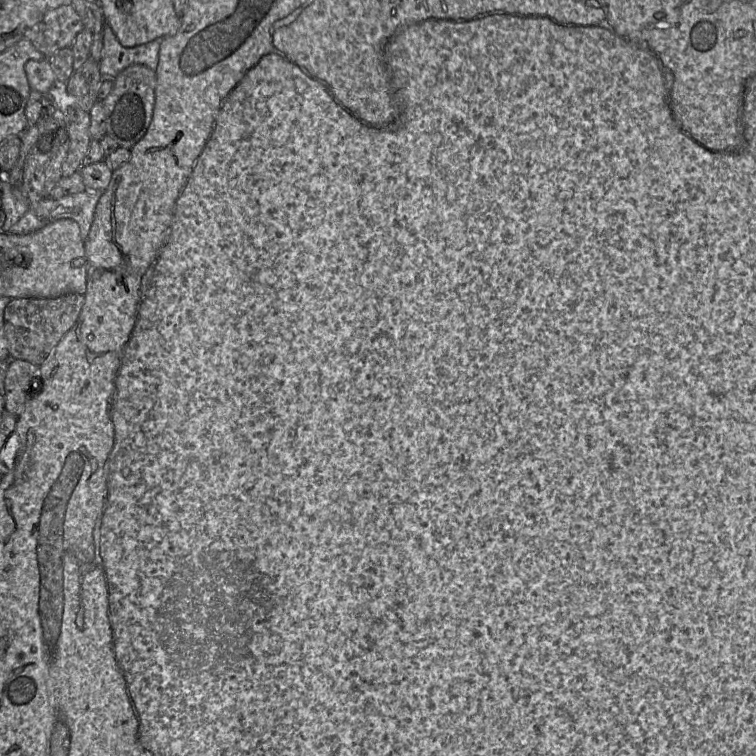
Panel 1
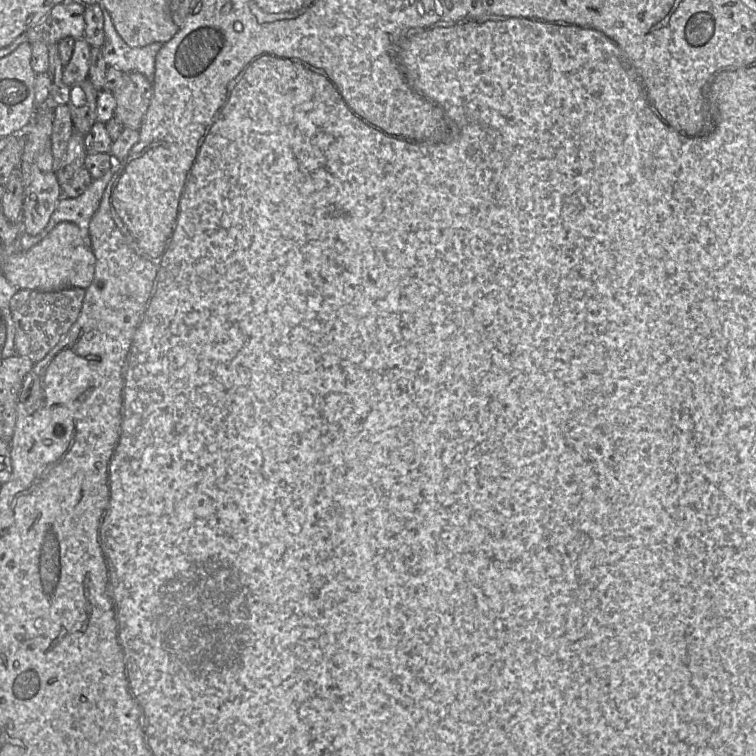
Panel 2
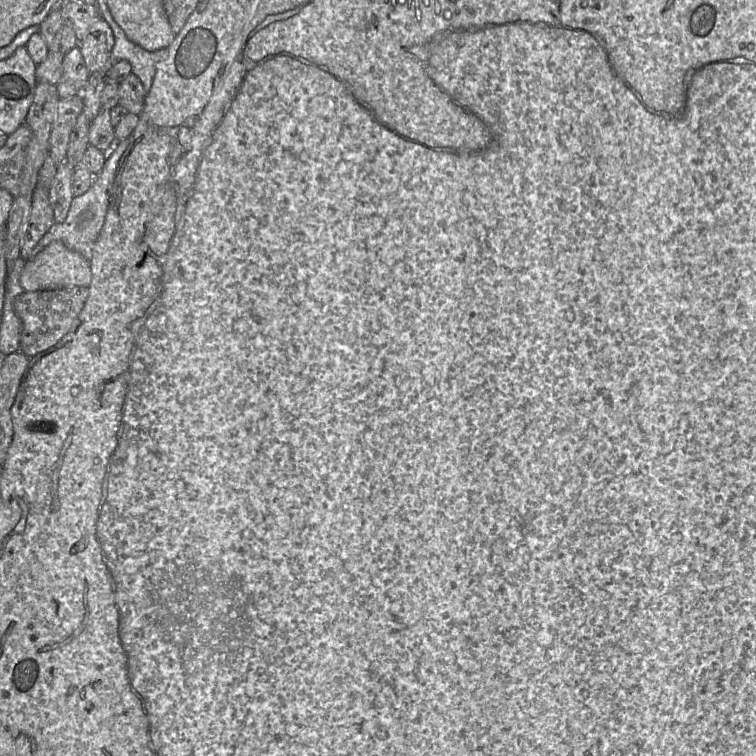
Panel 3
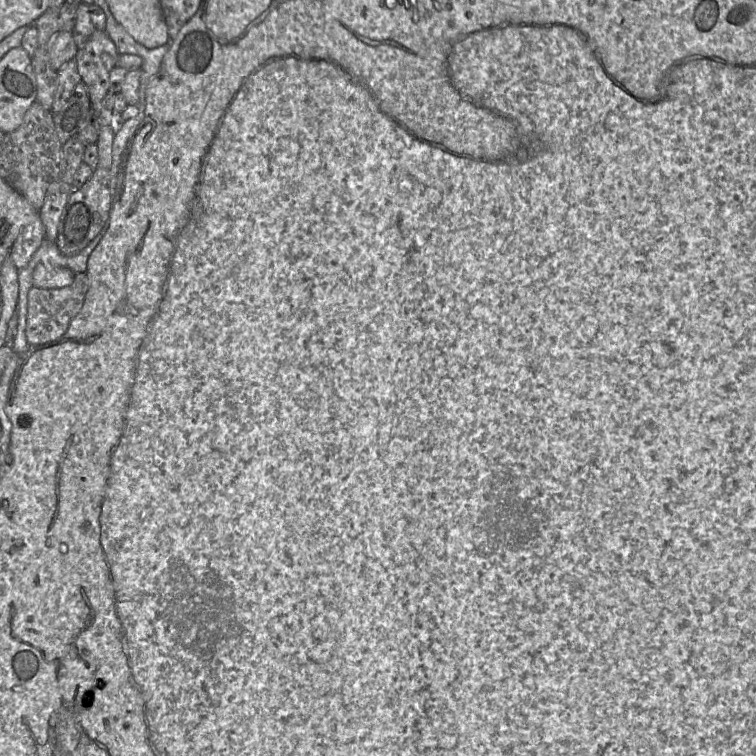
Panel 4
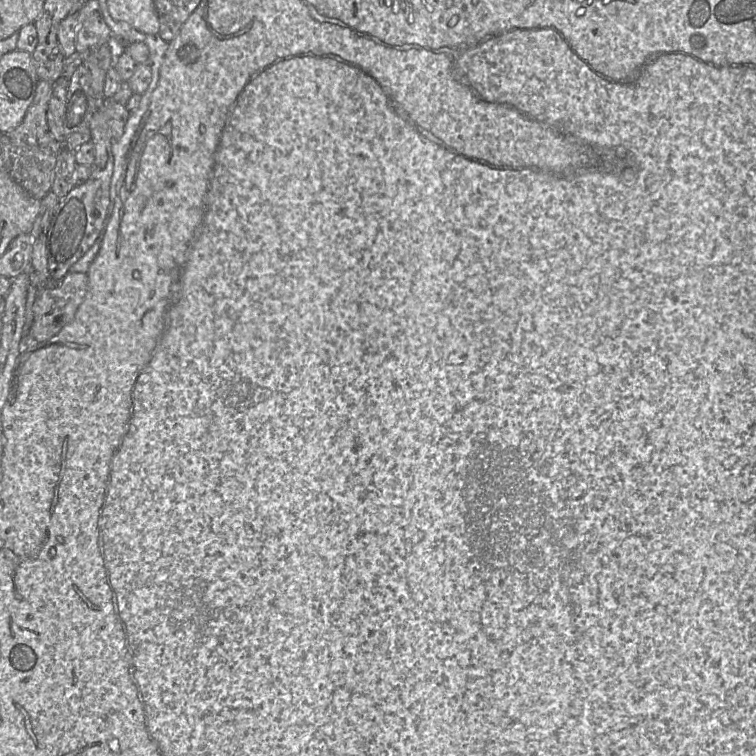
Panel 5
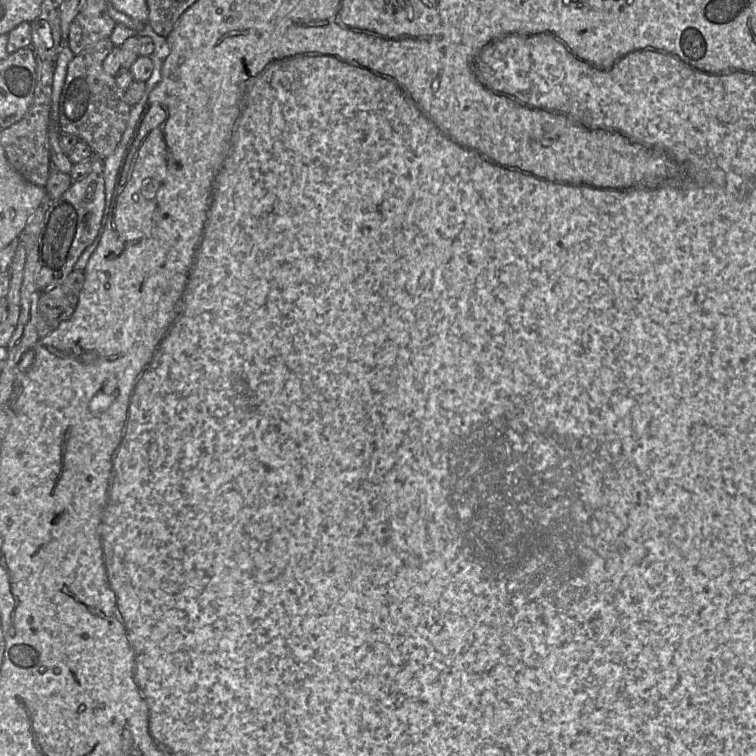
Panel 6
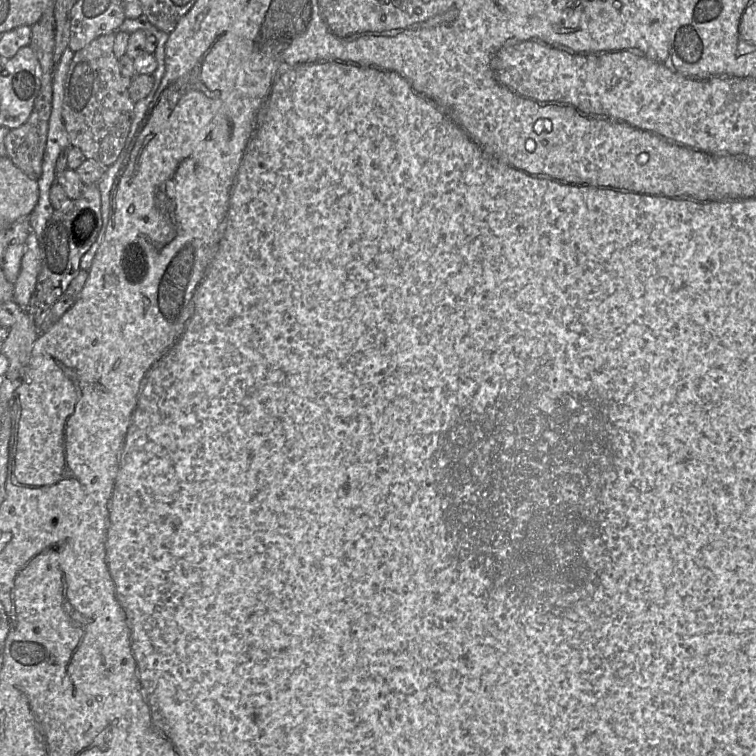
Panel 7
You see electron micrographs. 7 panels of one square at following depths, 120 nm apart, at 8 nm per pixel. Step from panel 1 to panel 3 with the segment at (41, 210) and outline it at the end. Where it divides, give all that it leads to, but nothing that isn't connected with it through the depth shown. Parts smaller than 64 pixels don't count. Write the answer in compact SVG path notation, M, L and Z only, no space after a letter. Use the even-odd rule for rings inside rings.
M114 139L112 147L105 153L106 161L102 171L98 175L93 176L93 183L90 189L81 196L73 197L67 217L62 223L54 223L46 234L40 239L33 248L28 260L32 260L44 248L53 241L61 241L68 249L81 254L86 260L92 258L93 246L104 225L110 198L110 187L113 183L119 161L129 146L129 139L118 141Z

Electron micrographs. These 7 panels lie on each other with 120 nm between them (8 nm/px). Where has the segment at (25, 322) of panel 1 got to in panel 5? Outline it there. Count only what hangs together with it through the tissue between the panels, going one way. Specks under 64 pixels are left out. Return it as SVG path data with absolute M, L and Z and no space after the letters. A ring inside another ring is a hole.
M69 272L54 286L41 288L33 304L30 335L37 342L55 336L72 321L87 292L86 273Z

